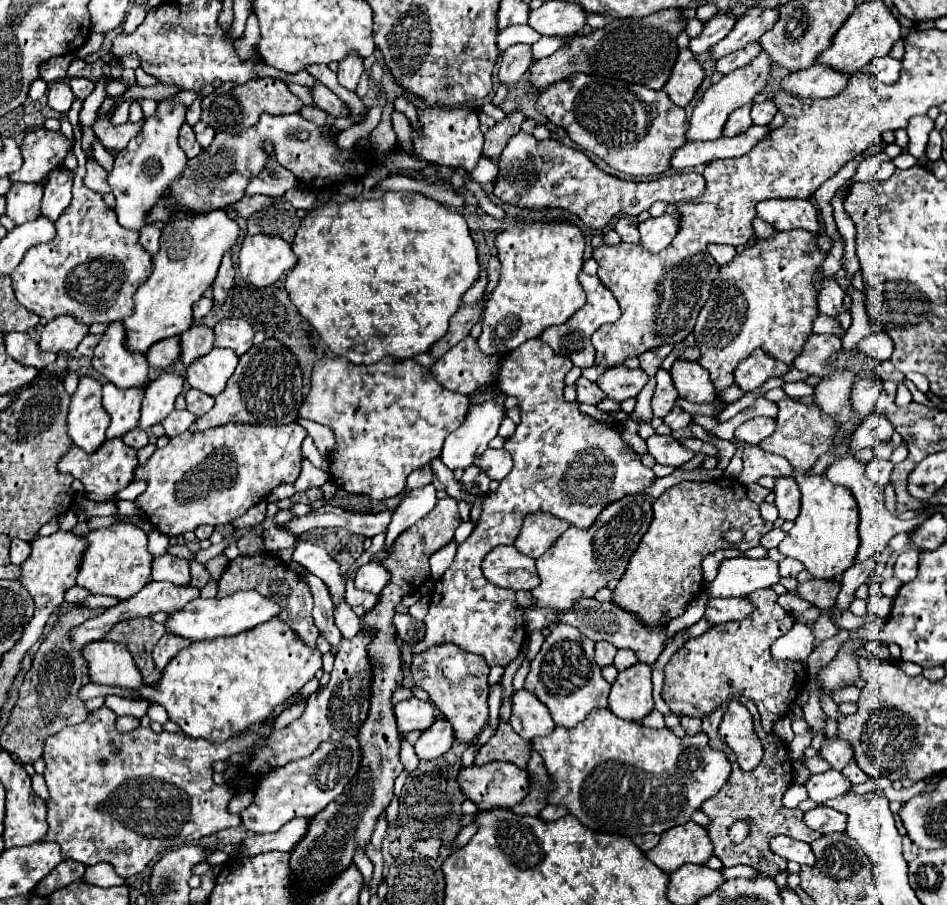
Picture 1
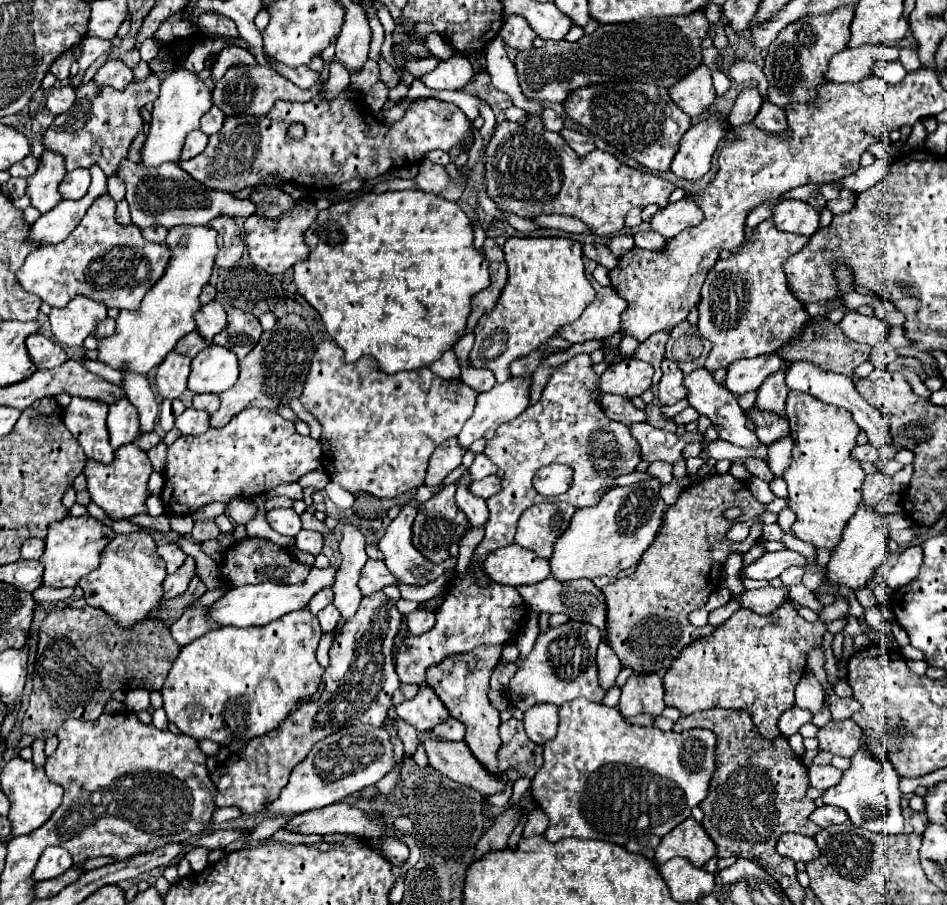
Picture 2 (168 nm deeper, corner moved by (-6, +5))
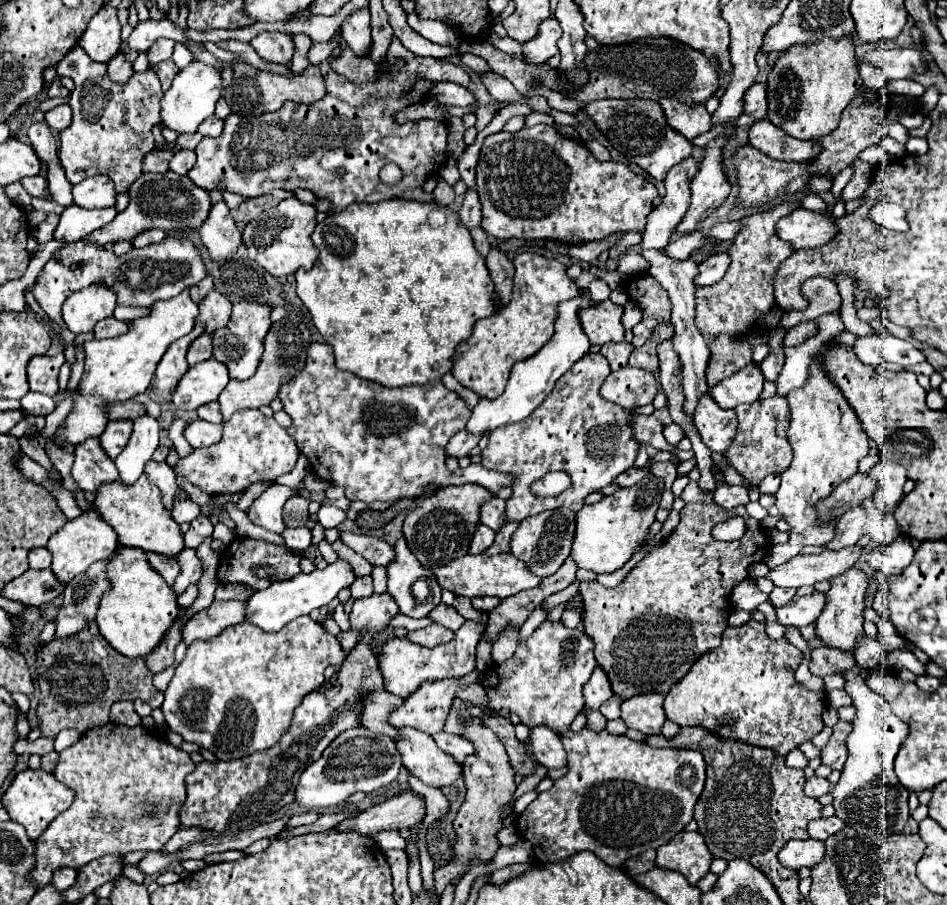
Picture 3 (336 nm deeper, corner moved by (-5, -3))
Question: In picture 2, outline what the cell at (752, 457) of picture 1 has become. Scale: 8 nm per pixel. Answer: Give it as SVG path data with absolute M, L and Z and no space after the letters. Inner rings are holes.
M698 368L696 372L690 372L688 376L684 376L684 386L688 390L688 402L692 408L696 408L700 414L708 416L712 420L712 424L718 428L718 436L726 442L732 442L740 448L758 448L762 446L756 432L746 428L746 414L744 410L738 406L736 396L732 396L732 392L728 392L724 386L716 384L714 376L710 370L706 368Z

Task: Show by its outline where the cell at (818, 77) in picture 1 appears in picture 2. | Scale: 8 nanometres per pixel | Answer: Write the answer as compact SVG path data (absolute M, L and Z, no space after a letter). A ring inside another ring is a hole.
M864 44L860 48L846 48L832 56L828 70L824 72L826 82L834 84L856 84L872 74L872 66L878 60L898 60L898 50L886 44Z

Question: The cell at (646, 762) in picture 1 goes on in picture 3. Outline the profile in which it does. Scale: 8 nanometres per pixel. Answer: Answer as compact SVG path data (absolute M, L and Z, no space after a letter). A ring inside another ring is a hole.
M583 728L579 734L567 730L561 742L569 754L569 772L561 780L555 780L551 790L541 792L517 818L519 834L533 844L539 864L563 862L577 852L589 850L605 864L621 868L625 860L643 854L643 850L657 850L667 844L693 820L693 806L705 784L705 760L701 752L651 748L627 736L611 736L607 730L593 732L589 728Z

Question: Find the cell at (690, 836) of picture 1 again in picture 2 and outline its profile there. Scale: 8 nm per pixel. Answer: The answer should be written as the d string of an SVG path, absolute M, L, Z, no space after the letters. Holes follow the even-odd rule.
M688 818L672 832L668 832L656 848L654 860L656 864L664 864L676 856L688 858L698 868L702 868L710 858L716 856L716 844L698 820Z

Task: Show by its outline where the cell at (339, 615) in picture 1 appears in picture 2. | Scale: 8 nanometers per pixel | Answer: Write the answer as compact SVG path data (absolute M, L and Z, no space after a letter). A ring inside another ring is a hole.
M344 526L344 536L340 542L342 552L342 564L336 570L336 580L332 584L334 593L334 606L340 610L342 620L348 622L356 614L356 608L360 606L362 592L358 588L360 572L368 560L364 552L364 534L354 526Z

